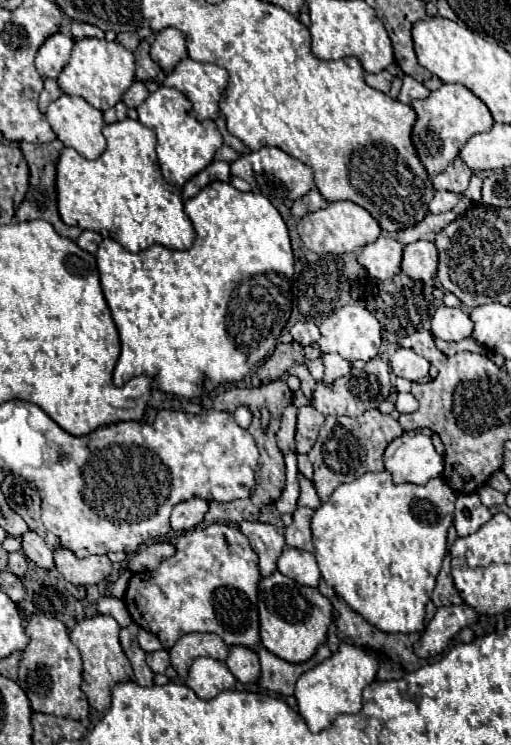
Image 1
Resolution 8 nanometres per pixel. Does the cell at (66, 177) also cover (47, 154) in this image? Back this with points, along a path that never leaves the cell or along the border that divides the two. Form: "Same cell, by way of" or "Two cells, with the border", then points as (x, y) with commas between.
Two cells, with the border (64, 147), (63, 150), (61, 150), (60, 158), (57, 164), (56, 187), (58, 211), (65, 224), (68, 224), (69, 226), (79, 227), (82, 231)

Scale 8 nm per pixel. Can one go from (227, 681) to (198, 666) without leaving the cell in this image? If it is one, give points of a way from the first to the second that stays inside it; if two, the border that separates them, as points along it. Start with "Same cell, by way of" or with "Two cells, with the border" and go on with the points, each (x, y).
Same cell, by way of (213, 669)

